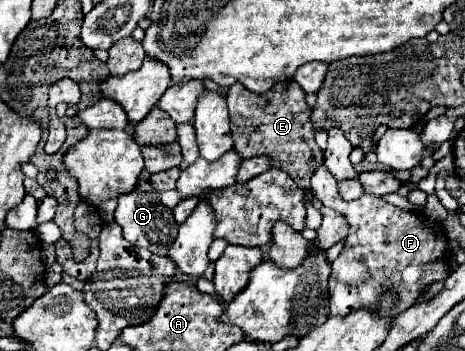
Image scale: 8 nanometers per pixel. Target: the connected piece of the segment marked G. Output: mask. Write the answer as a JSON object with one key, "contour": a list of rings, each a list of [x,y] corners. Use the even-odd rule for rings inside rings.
{"contour":[[[139,181],[139,185],[119,197],[119,205],[115,209],[115,223],[123,229],[123,237],[137,247],[149,249],[155,255],[167,255],[175,237],[177,237],[177,221],[173,219],[173,211],[163,207],[159,201],[159,193],[151,187],[149,181]]]}

